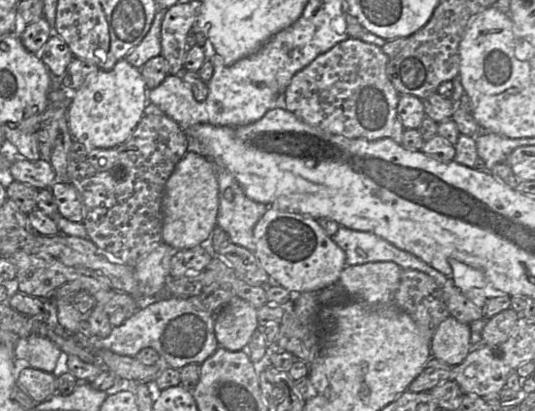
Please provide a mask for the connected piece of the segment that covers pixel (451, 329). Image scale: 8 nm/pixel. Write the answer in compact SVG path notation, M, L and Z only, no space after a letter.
M449 316L440 323L430 341L431 356L454 367L471 351L469 324Z

